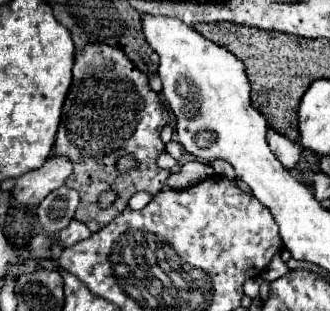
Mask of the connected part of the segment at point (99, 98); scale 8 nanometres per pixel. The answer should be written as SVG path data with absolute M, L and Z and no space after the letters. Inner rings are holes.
M104 43L76 49L72 85L68 89L66 103L62 105L62 119L50 153L52 157L68 157L74 165L72 175L66 179L66 187L80 193L80 205L74 217L76 221L96 233L126 209L128 199L134 193L148 191L150 195L156 195L166 187L170 169L158 167L156 159L164 151L160 131L168 119L168 109L160 101L158 93L150 89L148 77L138 71L120 49ZM126 155L136 159L138 167L128 173L118 173L116 163ZM108 189L118 191L118 199L112 207L100 209L96 203L98 195Z

